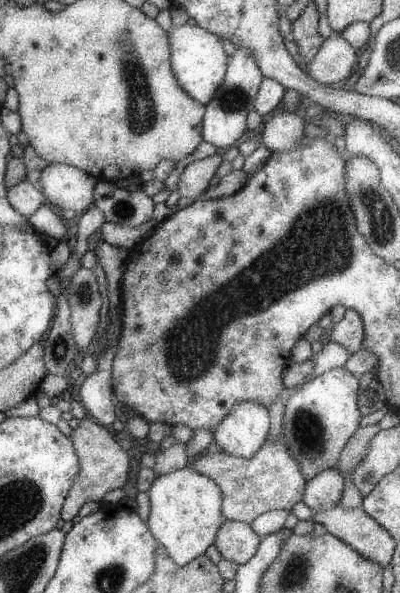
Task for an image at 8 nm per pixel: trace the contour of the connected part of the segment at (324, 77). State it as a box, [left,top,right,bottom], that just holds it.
[305,34,357,86]

